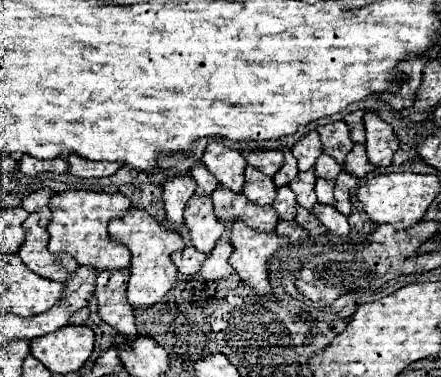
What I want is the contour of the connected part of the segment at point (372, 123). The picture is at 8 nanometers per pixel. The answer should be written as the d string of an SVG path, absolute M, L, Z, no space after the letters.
M366 112L366 154L370 164L376 168L386 168L392 164L392 156L398 150L398 138L392 134L392 128L382 122L374 112Z

